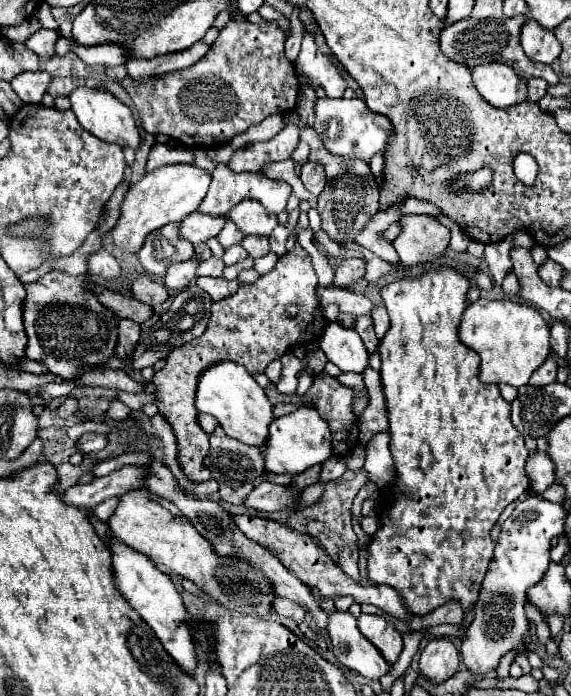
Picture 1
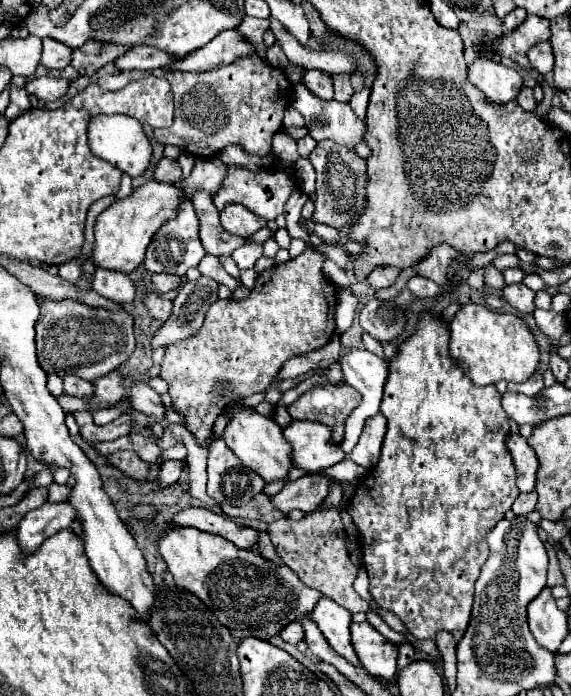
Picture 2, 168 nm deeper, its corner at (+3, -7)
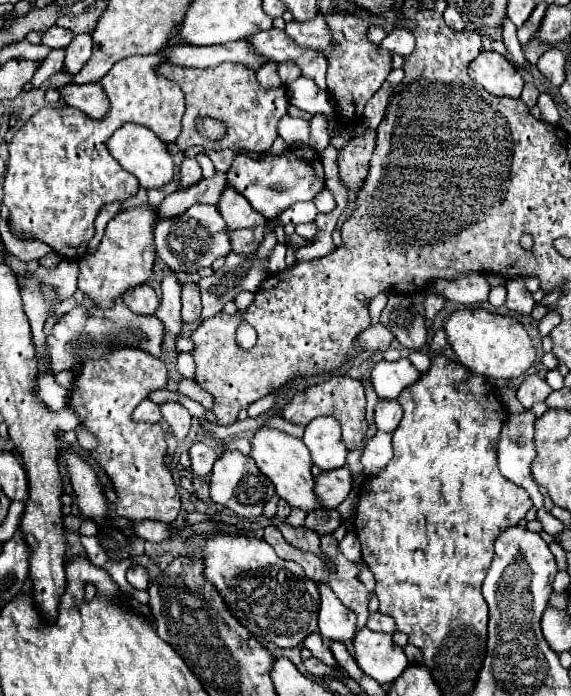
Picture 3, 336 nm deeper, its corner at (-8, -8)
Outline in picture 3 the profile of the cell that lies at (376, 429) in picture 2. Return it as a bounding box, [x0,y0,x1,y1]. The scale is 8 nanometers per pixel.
[375,399,403,433]

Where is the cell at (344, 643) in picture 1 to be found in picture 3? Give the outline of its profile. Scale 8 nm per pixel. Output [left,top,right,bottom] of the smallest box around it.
[319,585,357,651]

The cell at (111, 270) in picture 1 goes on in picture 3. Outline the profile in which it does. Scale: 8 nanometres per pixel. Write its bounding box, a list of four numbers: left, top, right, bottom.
[121,283,159,315]

